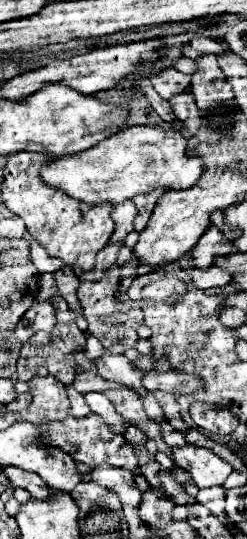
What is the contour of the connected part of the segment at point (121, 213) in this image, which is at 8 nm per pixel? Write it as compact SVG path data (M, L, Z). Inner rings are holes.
M124 203L124 205L114 205L112 209L112 219L116 223L116 231L110 237L110 243L118 243L124 241L124 237L134 229L134 219L136 219L138 211L134 207L134 203Z

